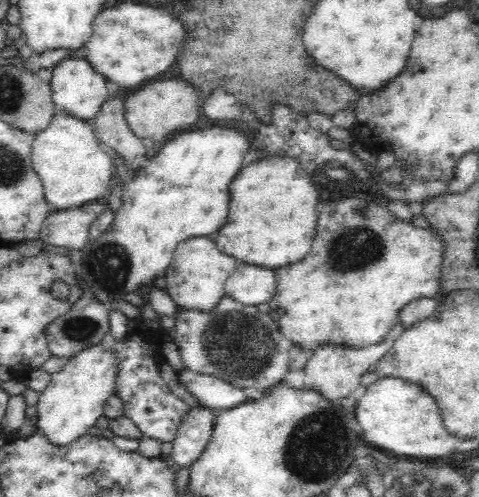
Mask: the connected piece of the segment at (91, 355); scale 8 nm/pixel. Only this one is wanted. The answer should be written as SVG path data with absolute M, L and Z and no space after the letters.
M101 346L82 350L66 362L64 368L52 373L49 385L40 392L34 426L40 436L52 446L64 448L88 434L103 414L106 399L113 395L115 368L109 350Z

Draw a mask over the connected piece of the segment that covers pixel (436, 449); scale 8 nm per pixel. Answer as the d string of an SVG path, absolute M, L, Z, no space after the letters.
M396 375L379 378L366 387L364 395L357 401L355 417L363 428L361 442L384 448L384 452L392 456L444 456L458 444L456 438L446 434L434 398L430 398L430 394L426 394L420 386L414 386Z

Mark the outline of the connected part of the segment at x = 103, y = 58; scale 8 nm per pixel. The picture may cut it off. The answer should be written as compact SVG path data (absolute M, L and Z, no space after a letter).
M143 4L106 6L95 18L92 38L85 44L88 65L122 90L140 91L170 72L181 54L183 24L164 8Z

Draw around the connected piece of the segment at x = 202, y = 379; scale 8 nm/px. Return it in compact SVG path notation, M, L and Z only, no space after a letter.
M189 369L184 374L178 374L178 380L203 407L213 413L232 410L251 400L244 387L232 385L211 374L200 374Z

